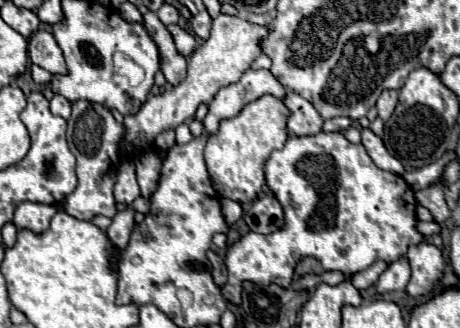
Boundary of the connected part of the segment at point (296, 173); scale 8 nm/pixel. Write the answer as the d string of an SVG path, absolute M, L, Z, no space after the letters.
M319 132L315 136L291 136L281 150L275 150L265 164L267 184L283 206L287 226L281 232L261 236L255 232L245 234L235 242L225 258L229 280L221 288L223 296L231 304L241 302L241 284L245 280L257 284L281 284L283 288L291 286L293 270L297 262L305 256L319 258L325 270L337 270L343 274L355 274L369 268L375 260L397 260L407 252L407 246L419 244L423 236L417 232L415 216L415 194L411 186L401 178L385 172L369 160L369 154L361 144L351 144L341 132Z

